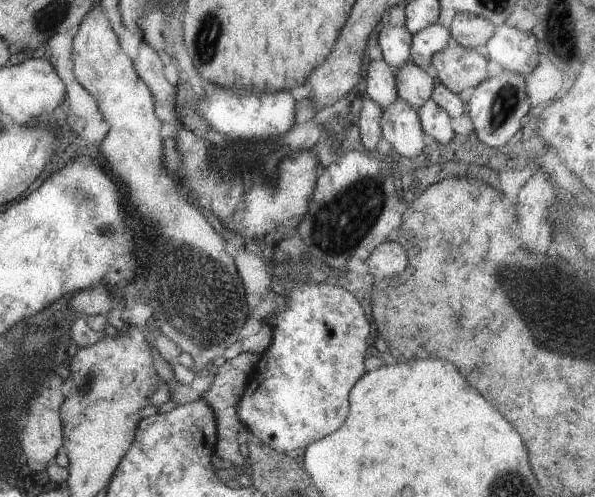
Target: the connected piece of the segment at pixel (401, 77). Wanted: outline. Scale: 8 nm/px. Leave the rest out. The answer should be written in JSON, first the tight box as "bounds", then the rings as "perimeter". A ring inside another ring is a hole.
{"bounds":[394,61,434,109],"perimeter":[[[406,61],[394,71],[397,98],[418,109],[430,98],[434,87],[433,80],[430,70],[422,69]]]}

